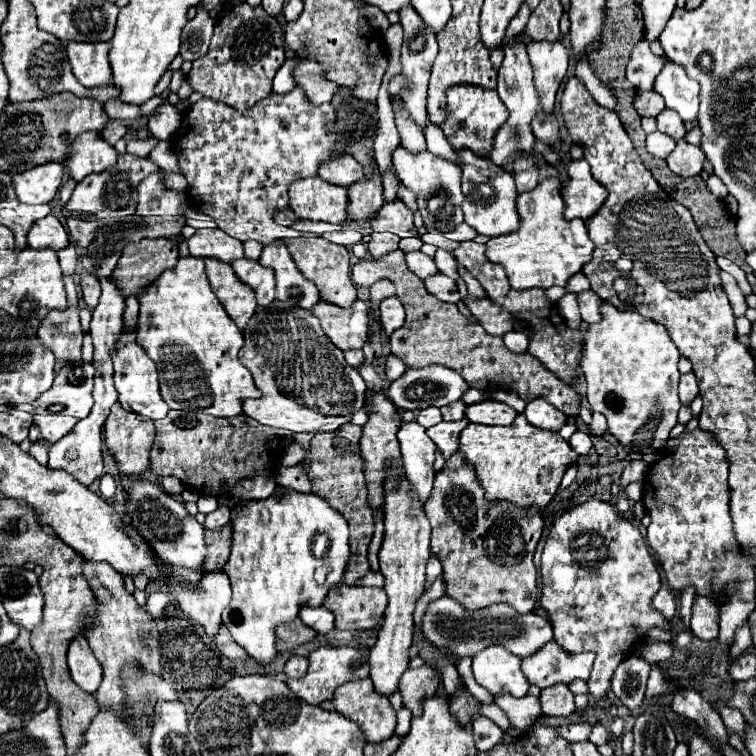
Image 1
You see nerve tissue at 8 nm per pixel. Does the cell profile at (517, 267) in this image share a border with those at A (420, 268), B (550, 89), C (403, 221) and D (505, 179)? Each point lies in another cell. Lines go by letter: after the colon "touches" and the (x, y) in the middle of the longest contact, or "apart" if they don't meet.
A: apart
B: apart
C: apart
D: touches (518, 221)

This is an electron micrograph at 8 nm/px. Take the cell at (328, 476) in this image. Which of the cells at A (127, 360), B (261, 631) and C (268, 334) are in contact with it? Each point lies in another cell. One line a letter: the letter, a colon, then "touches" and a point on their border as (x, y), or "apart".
A: apart
B: touches (347, 526)
C: touches (335, 429)

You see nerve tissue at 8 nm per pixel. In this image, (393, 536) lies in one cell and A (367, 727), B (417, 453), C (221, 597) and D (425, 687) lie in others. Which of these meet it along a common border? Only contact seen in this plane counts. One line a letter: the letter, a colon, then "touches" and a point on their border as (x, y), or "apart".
A: touches (376, 690)
B: touches (410, 486)
C: apart
D: touches (400, 678)

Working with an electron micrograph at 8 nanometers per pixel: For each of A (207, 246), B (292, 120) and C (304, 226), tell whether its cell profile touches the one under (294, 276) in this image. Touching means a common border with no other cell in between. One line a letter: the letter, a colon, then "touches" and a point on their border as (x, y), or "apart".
A: apart
B: touches (272, 241)
C: apart

